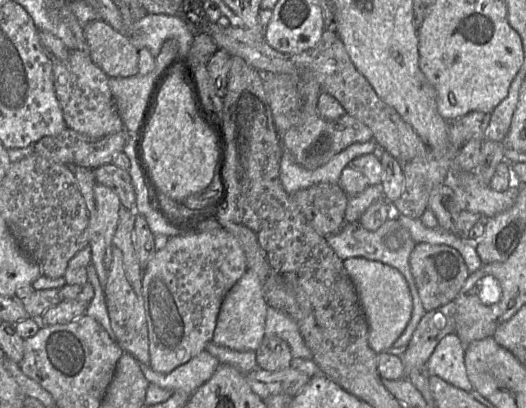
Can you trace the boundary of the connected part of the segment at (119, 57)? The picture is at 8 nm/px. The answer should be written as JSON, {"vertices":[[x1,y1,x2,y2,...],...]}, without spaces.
{"vertices":[[97,19,84,27,86,48,93,62,109,77,138,73,139,51,130,40,107,22]]}

